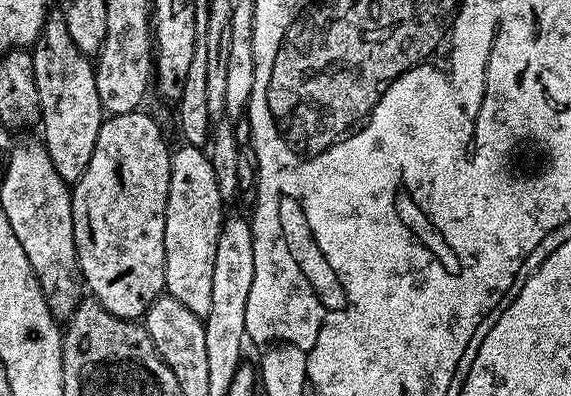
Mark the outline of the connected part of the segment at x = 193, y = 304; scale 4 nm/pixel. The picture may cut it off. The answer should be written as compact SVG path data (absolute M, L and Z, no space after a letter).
M186 143L180 146L180 149L171 149L171 178L165 207L165 293L177 299L177 303L185 303L193 315L205 319L213 300L213 263L217 260L217 239L225 220L225 199L221 191L217 191L217 175L213 175L210 156L200 146Z

